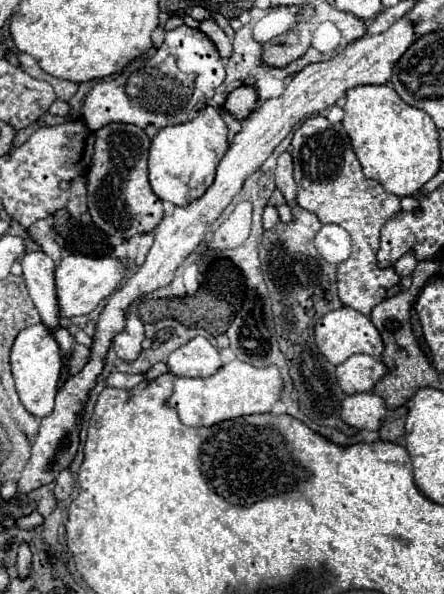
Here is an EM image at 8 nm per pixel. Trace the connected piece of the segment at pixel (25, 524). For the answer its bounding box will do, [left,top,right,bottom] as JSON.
[17,512,43,530]

